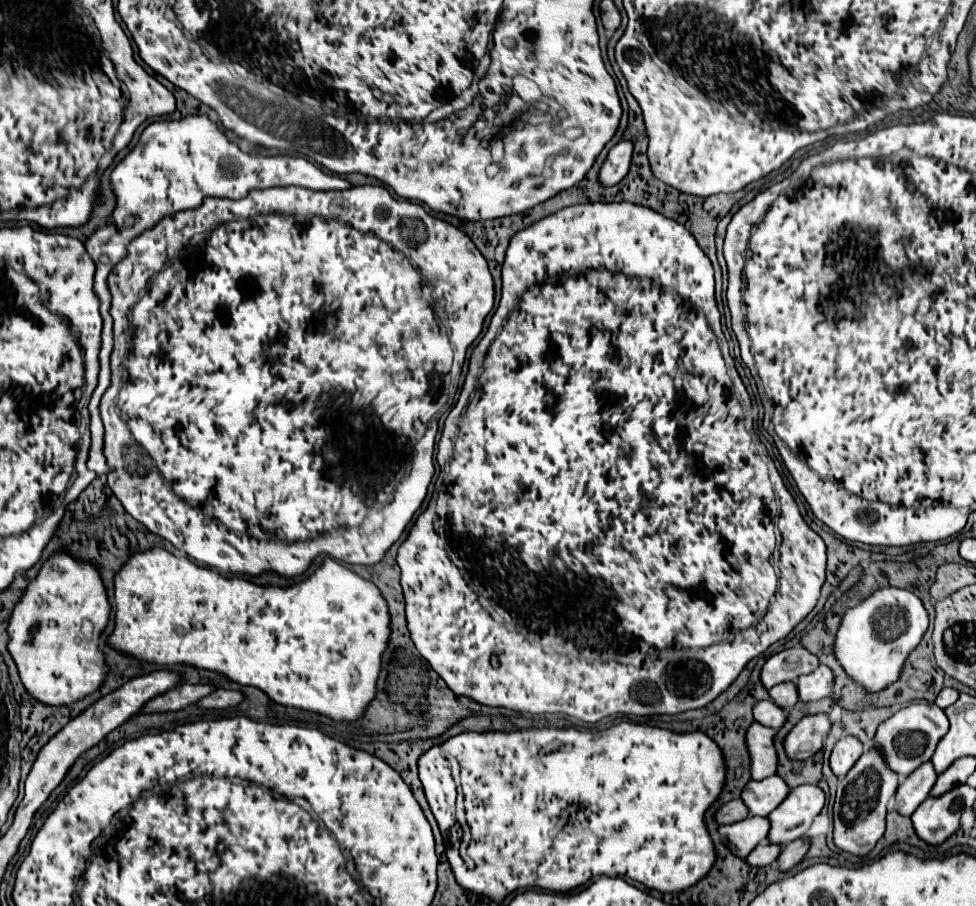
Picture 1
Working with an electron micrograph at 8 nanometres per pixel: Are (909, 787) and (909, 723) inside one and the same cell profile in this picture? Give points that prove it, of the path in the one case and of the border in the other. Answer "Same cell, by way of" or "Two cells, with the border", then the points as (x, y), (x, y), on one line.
Two cells, with the border (900, 780), (907, 778), (914, 770), (919, 769), (921, 765), (931, 761)

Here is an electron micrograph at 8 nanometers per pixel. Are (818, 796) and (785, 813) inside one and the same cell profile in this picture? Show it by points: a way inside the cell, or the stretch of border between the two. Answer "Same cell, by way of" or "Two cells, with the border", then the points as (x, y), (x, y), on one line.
Same cell, by way of (807, 813)

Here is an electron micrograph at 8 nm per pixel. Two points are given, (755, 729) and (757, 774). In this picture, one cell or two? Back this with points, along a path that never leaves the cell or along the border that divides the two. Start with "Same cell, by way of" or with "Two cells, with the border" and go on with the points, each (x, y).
Same cell, by way of (760, 752)

